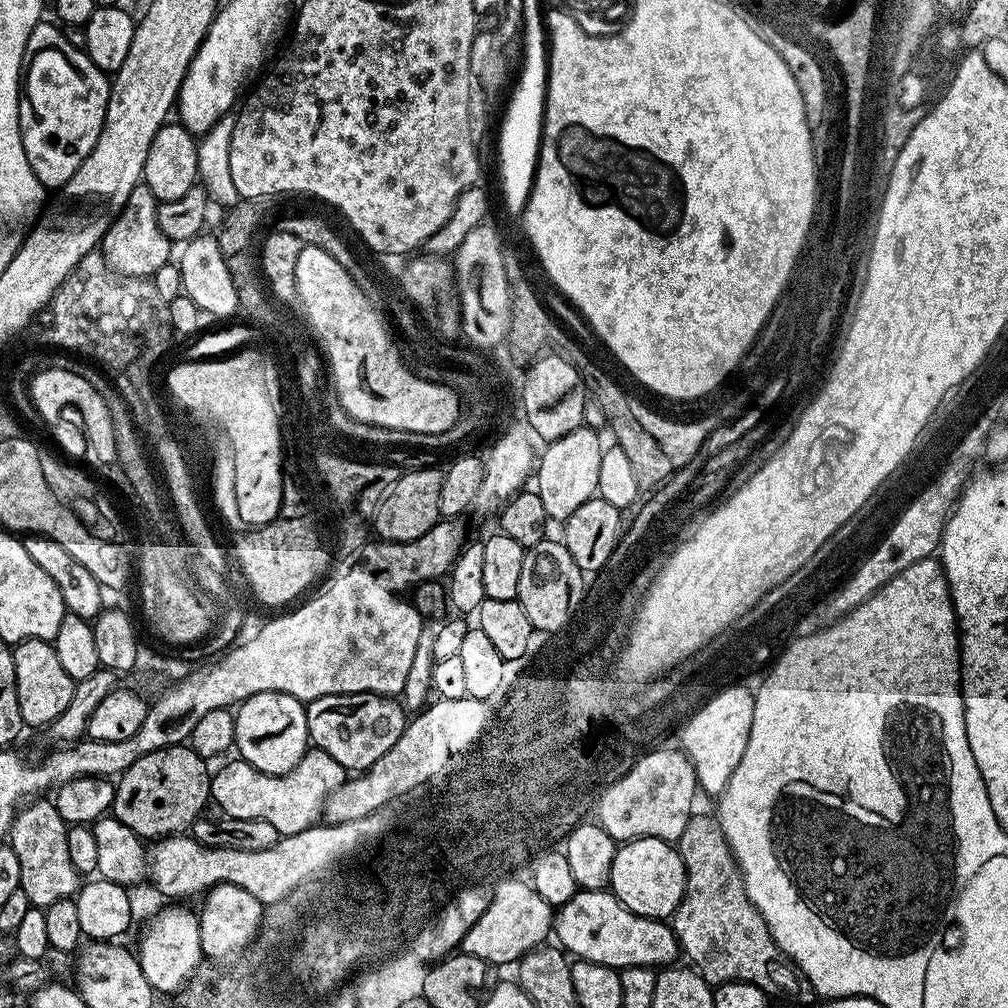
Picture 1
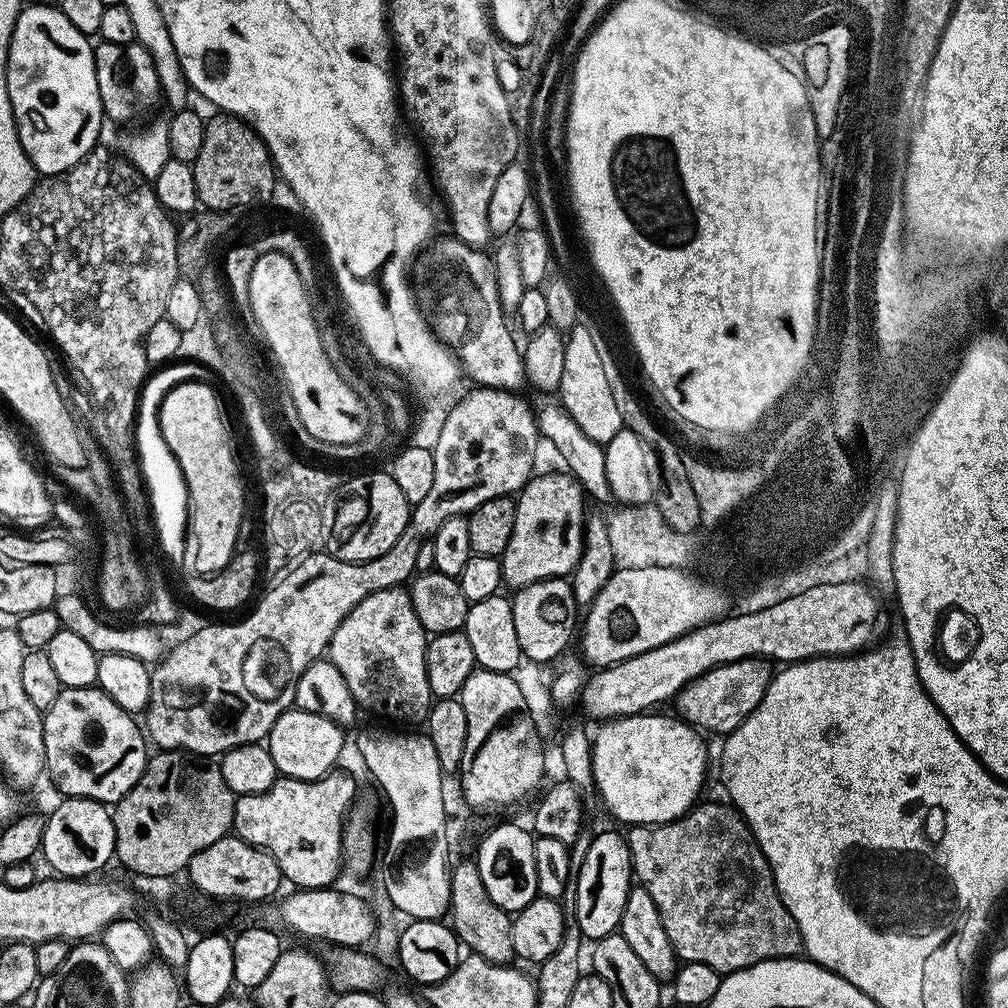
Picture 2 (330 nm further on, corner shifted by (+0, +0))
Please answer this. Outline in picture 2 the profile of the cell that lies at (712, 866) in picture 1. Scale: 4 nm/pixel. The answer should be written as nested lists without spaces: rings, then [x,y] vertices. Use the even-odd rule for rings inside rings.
[[[697,803],[686,815],[679,816],[676,820],[671,820],[665,824],[638,824],[629,827],[626,832],[635,879],[638,881],[639,887],[644,888],[650,894],[650,898],[654,898],[654,906],[658,906],[658,914],[662,918],[662,926],[666,930],[666,938],[670,940],[670,946],[681,961],[690,964],[702,962],[721,974],[737,972],[767,960],[790,960],[799,957],[804,952],[804,939],[798,930],[798,922],[794,922],[790,910],[786,910],[786,906],[776,889],[768,860],[762,854],[760,847],[756,845],[756,839],[752,837],[748,823],[735,808],[727,803],[724,803],[725,805],[704,803]]]

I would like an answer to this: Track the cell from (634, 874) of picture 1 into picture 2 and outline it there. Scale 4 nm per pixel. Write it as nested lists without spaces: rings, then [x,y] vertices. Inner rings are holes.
[[[616,832],[593,835],[590,850],[586,850],[586,858],[578,865],[574,881],[577,888],[577,924],[583,939],[595,942],[613,935],[620,927],[626,898],[634,887],[632,855],[627,839]]]

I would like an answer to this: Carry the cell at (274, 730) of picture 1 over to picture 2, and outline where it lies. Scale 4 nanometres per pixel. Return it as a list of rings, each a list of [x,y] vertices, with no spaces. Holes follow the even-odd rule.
[[[293,707],[283,712],[278,722],[274,722],[266,737],[266,747],[270,758],[274,758],[274,766],[281,777],[289,780],[316,780],[337,767],[336,759],[344,748],[344,732],[345,729],[341,725],[318,712],[304,712],[298,707]]]

